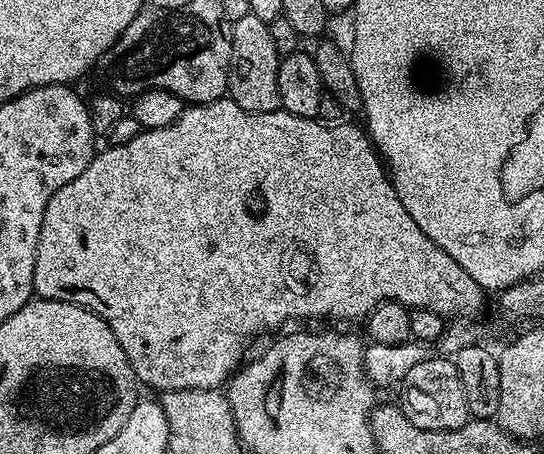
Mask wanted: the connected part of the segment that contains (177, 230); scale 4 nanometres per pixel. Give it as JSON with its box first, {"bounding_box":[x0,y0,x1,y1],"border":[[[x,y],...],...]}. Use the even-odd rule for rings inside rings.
{"bounding_box":[32,96,486,392],"border":[[[225,96],[218,99],[217,102],[201,102],[189,105],[178,116],[178,120],[174,120],[174,124],[166,124],[166,128],[141,129],[140,134],[134,136],[134,140],[117,146],[109,145],[108,150],[102,151],[101,154],[99,151],[90,160],[90,164],[86,164],[86,169],[83,170],[82,176],[74,176],[74,180],[70,184],[58,188],[58,192],[54,192],[54,196],[50,196],[50,204],[46,204],[42,228],[40,229],[40,239],[36,249],[36,263],[34,264],[34,284],[32,288],[35,297],[49,298],[59,302],[77,302],[80,306],[87,306],[89,310],[94,311],[102,320],[106,320],[106,324],[110,324],[114,336],[118,336],[118,344],[122,344],[122,352],[126,352],[126,356],[134,368],[137,383],[144,385],[145,382],[150,389],[156,390],[152,392],[214,390],[223,387],[245,361],[246,353],[244,354],[244,349],[251,344],[252,337],[255,334],[260,334],[263,330],[277,329],[276,331],[279,331],[284,328],[279,328],[279,326],[284,326],[287,322],[300,322],[303,318],[333,318],[336,321],[333,323],[348,324],[344,322],[356,322],[359,318],[360,321],[367,319],[368,315],[372,313],[372,309],[380,302],[397,302],[412,310],[438,312],[446,320],[452,317],[468,318],[472,316],[470,314],[478,313],[484,298],[486,298],[486,291],[474,280],[474,276],[470,276],[470,272],[466,272],[466,268],[462,268],[462,264],[458,264],[458,260],[453,260],[451,256],[446,256],[446,252],[442,252],[442,248],[438,248],[438,244],[434,244],[434,240],[430,240],[430,236],[424,231],[423,226],[418,225],[416,218],[410,216],[410,212],[406,212],[406,208],[402,208],[402,200],[398,200],[398,192],[394,192],[389,171],[386,169],[380,155],[376,153],[376,147],[372,145],[372,140],[367,133],[359,125],[357,125],[358,127],[344,125],[329,124],[316,118],[294,116],[283,108],[274,112],[266,112],[265,114],[251,114],[242,108],[238,108],[236,102]]]}

